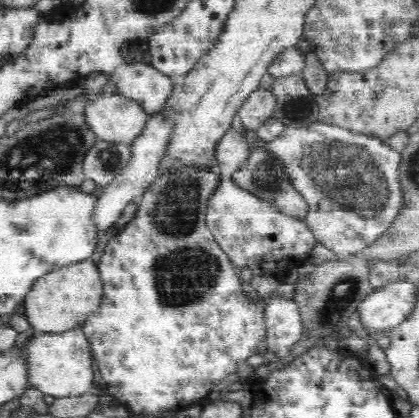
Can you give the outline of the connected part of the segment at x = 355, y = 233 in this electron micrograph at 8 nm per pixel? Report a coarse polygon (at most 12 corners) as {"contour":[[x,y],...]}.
{"contour":[[316,121],[264,147],[339,257],[403,202],[401,153]]}

